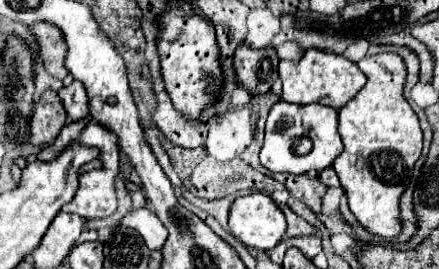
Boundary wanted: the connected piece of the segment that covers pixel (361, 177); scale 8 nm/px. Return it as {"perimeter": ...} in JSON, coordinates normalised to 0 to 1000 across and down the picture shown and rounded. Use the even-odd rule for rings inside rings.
{"perimeter":[[[859,201],[859,208],[831,208],[818,223],[818,253],[836,283],[836,312],[822,327],[818,357],[809,357],[800,379],[777,394],[772,409],[772,498],[781,513],[781,565],[763,587],[763,639],[777,669],[777,691],[790,721],[795,773],[809,796],[809,810],[850,870],[895,892],[909,877],[913,818],[909,818],[909,729],[918,721],[918,699],[941,639],[941,610],[959,580],[959,468],[954,439],[932,394],[932,379],[918,357],[918,312],[927,283],[923,230],[909,201]]]}

